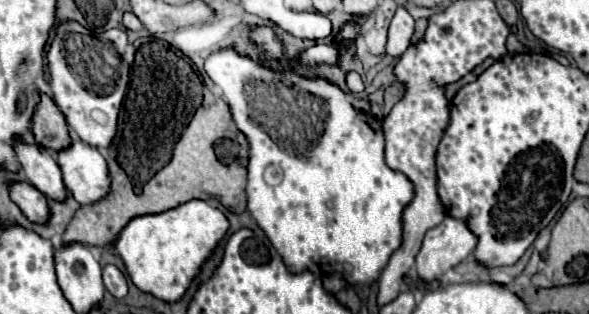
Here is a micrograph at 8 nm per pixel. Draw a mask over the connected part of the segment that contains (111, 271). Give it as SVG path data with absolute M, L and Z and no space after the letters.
M105 266L103 268L103 284L105 284L107 292L111 292L115 298L127 296L127 280L117 266Z

